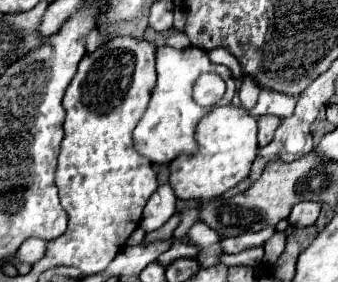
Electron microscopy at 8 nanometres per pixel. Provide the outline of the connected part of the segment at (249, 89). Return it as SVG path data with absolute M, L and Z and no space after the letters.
M244 77L244 79L242 79L242 87L240 87L240 91L238 91L244 111L250 113L250 109L256 105L258 93L260 93L260 87L258 87L250 77Z

